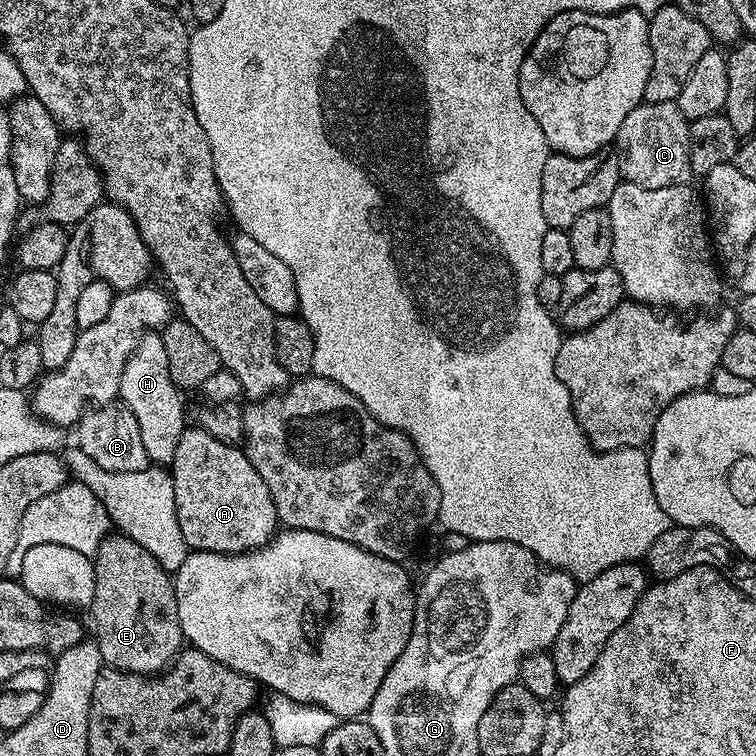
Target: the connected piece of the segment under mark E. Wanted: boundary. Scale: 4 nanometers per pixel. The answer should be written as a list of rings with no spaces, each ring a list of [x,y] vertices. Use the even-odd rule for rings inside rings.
[[[109,534],[101,542],[99,548],[94,553],[94,563],[96,565],[96,585],[94,586],[94,598],[92,599],[92,607],[90,609],[90,615],[92,615],[92,624],[96,627],[96,633],[94,633],[94,639],[98,650],[102,654],[105,665],[110,668],[116,668],[120,672],[133,672],[139,676],[151,676],[153,674],[159,674],[180,655],[182,649],[185,647],[186,641],[184,638],[184,628],[178,622],[178,606],[176,605],[176,586],[173,577],[170,573],[162,567],[152,557],[146,549],[138,544],[136,541],[132,541],[126,535],[123,534]]]

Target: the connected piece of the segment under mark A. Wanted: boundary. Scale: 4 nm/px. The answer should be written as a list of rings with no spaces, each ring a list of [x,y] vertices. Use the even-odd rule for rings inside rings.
[[[185,427],[174,449],[170,465],[173,482],[174,504],[177,506],[179,529],[189,549],[196,554],[223,554],[235,556],[237,552],[250,552],[268,543],[278,531],[278,521],[270,490],[258,478],[258,470],[250,466],[248,456],[237,445],[218,442],[205,428]]]

